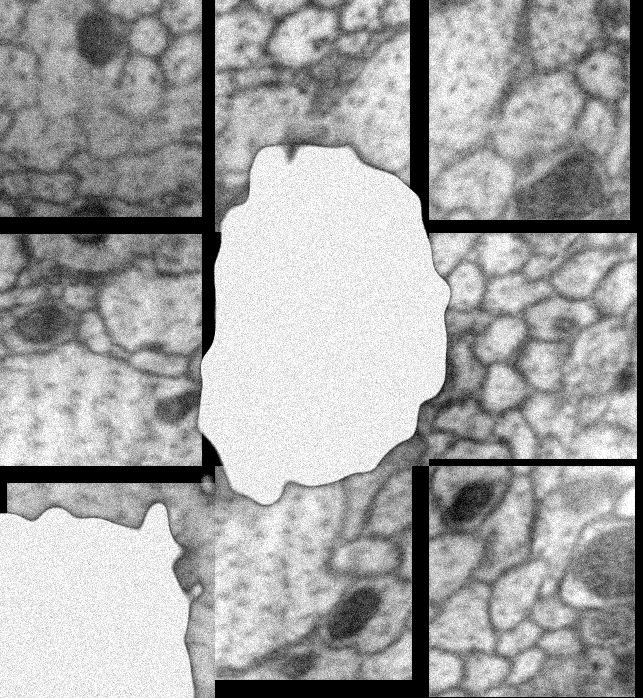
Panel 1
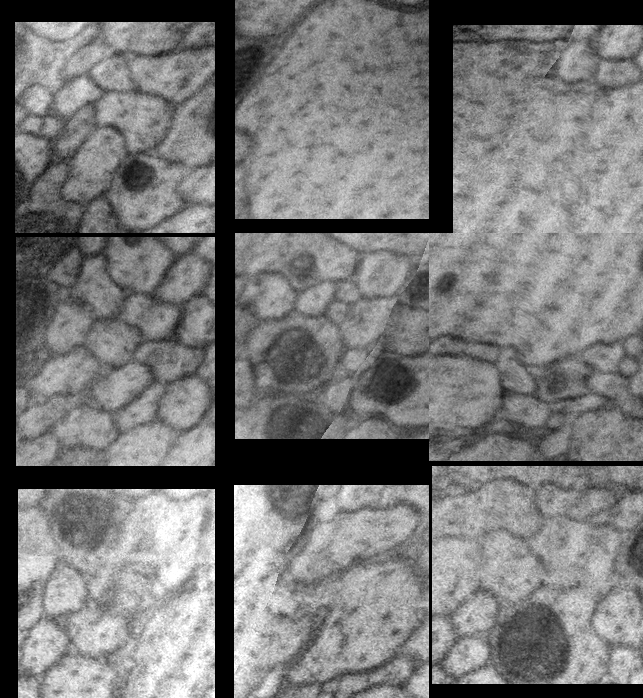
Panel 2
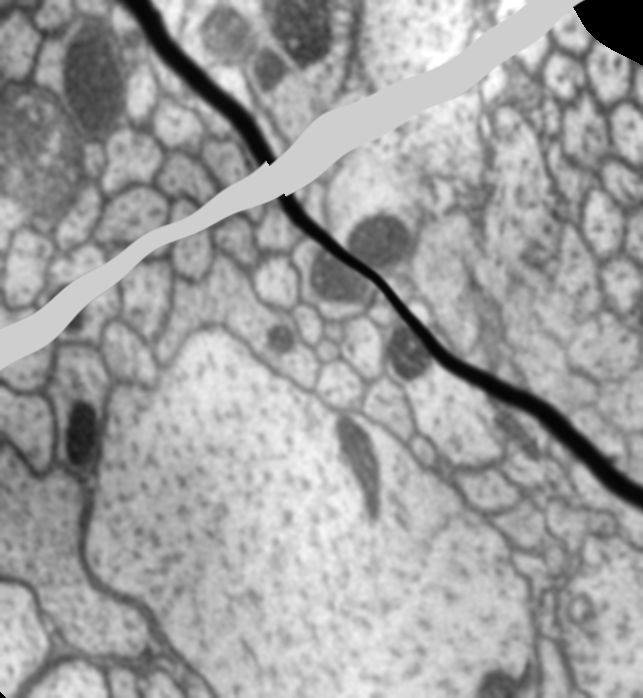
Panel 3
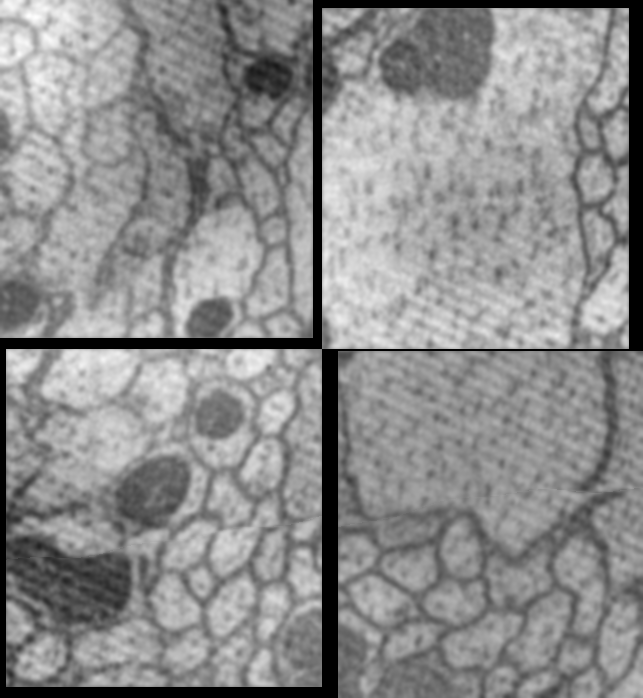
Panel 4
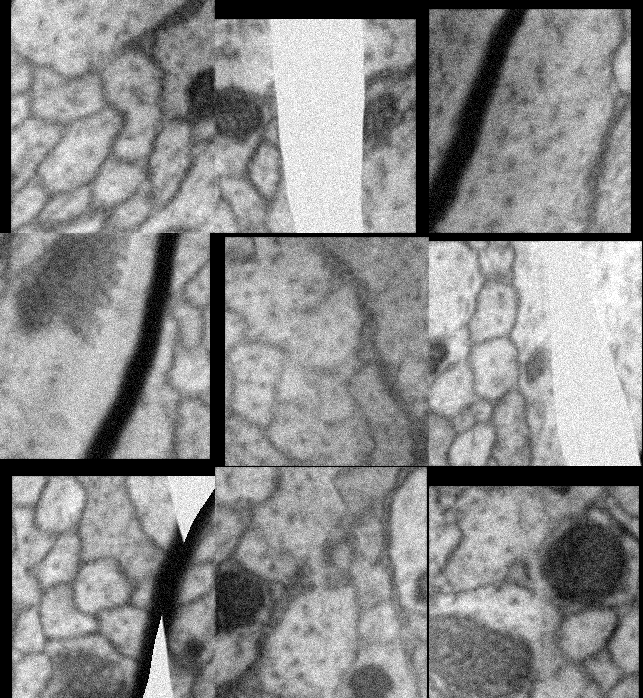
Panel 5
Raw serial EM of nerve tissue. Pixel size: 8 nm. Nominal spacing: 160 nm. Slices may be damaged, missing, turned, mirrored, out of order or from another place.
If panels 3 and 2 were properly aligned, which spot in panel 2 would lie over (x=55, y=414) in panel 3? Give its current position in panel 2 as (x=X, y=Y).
(x=177, y=116)

